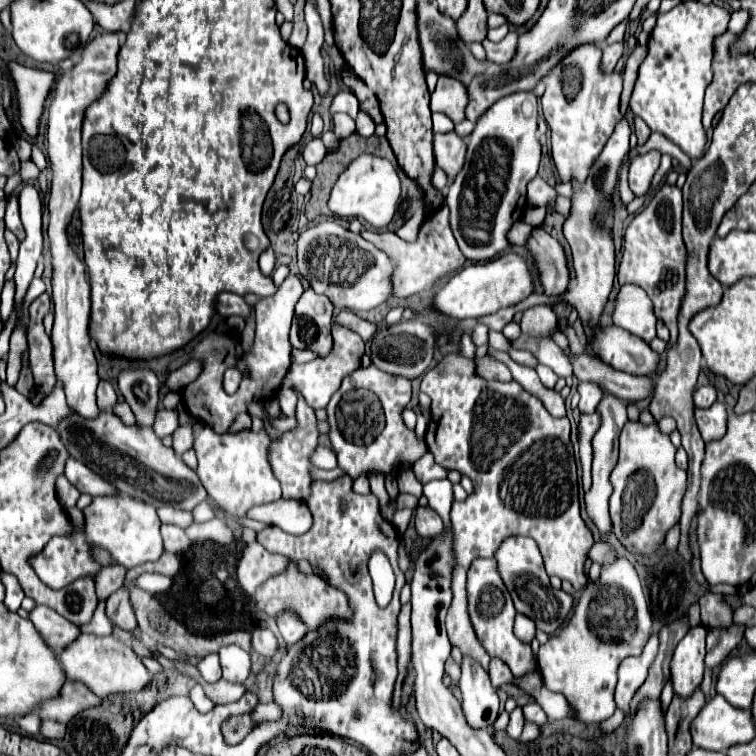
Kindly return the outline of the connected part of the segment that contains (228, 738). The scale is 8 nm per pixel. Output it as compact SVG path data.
M249 714L229 716L221 726L223 740L225 740L225 744L239 744L253 728L257 728L257 722L253 722Z

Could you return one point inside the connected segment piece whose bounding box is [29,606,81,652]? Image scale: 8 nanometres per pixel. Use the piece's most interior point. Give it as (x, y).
(54, 629)

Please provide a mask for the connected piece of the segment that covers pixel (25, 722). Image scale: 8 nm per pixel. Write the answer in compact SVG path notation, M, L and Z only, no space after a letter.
M33 710L33 712L29 712L29 714L27 714L27 716L23 716L23 718L15 718L15 722L17 722L25 732L29 732L31 736L35 736L35 734L37 734L37 730L39 730L41 718L37 716L37 710Z

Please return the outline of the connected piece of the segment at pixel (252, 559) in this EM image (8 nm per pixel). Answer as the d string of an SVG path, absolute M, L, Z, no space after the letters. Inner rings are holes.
M247 544L237 562L239 588L247 596L253 596L257 586L263 584L275 572L281 572L281 568L285 568L285 564L287 564L287 560L283 556L265 552L259 544Z

